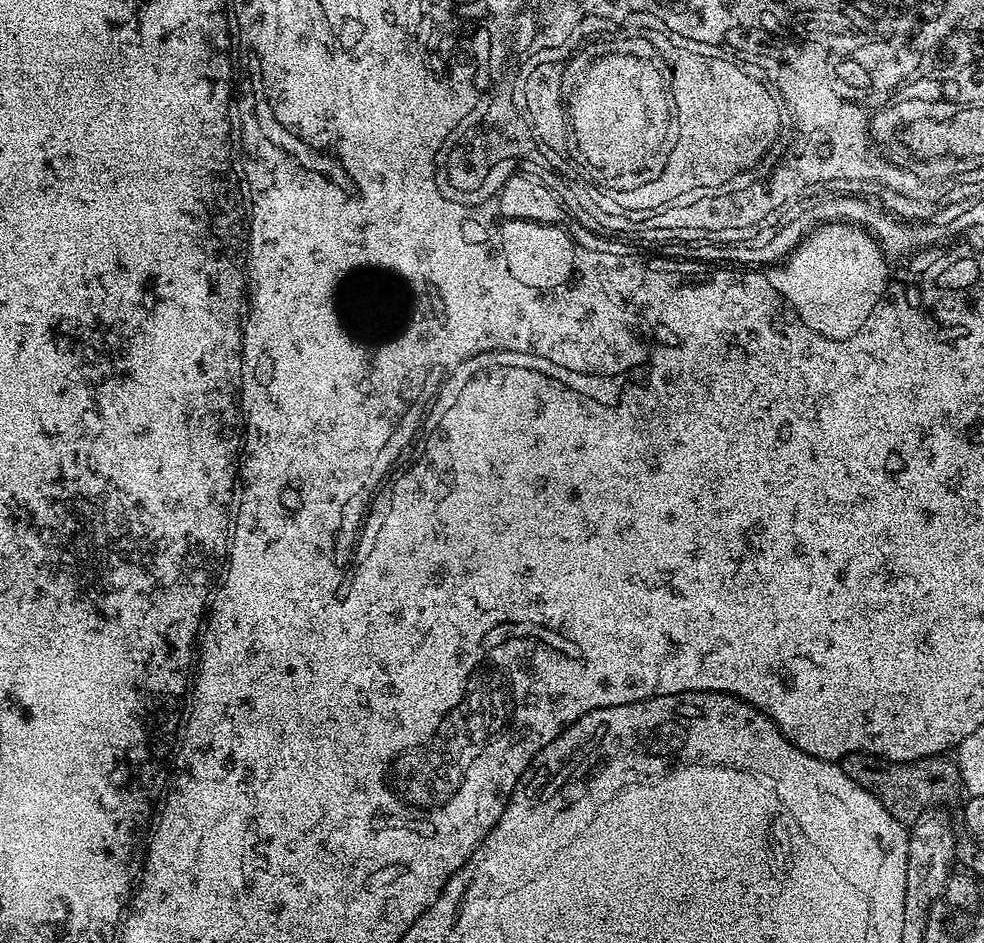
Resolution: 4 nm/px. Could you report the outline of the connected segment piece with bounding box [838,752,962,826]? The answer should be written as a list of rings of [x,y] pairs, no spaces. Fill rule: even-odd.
[[[855,752],[849,756],[845,756],[839,761],[839,768],[843,770],[844,776],[850,778],[853,784],[862,786],[863,792],[874,794],[874,798],[878,802],[882,802],[882,806],[886,810],[890,810],[893,821],[899,822],[904,826],[911,826],[920,819],[921,816],[927,816],[929,812],[939,809],[940,804],[952,804],[959,798],[960,792],[962,796],[962,772],[955,763],[952,764],[943,755],[927,756],[921,760],[907,760],[904,764],[894,764],[891,762],[877,762],[870,758],[864,752]]]

